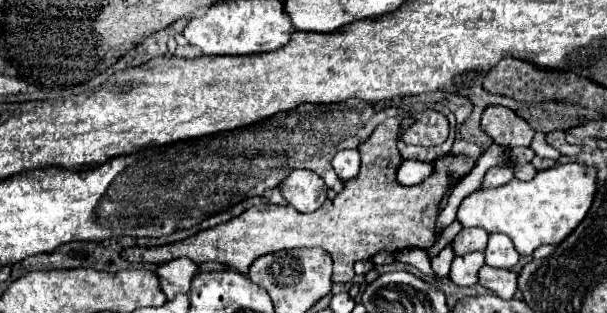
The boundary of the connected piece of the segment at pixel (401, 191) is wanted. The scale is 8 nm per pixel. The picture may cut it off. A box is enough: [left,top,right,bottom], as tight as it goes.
[120,118,474,282]

